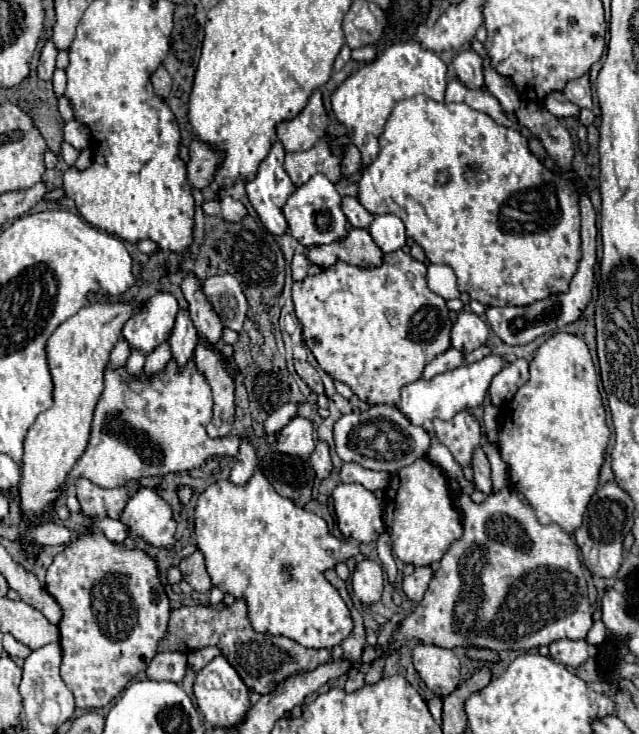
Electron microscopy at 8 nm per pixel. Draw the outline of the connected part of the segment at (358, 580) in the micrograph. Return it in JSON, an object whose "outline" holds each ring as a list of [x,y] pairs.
{"outline":[[[372,559],[360,561],[356,565],[354,573],[352,573],[352,589],[354,589],[354,595],[364,605],[372,605],[372,603],[380,601],[382,587],[384,587],[382,567],[376,561],[372,561]]]}

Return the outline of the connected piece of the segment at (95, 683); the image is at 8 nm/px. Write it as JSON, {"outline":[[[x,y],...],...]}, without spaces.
{"outline":[[[88,533],[68,543],[60,551],[46,573],[46,591],[56,599],[62,609],[60,645],[62,665],[60,677],[74,693],[76,707],[102,709],[110,705],[132,677],[148,667],[156,655],[158,641],[164,637],[170,619],[170,601],[160,583],[156,561],[140,547],[128,549],[124,543],[110,541],[104,533]]]}

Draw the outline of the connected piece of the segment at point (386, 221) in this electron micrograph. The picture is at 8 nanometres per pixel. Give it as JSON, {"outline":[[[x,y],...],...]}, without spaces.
{"outline":[[[376,215],[368,231],[384,253],[394,253],[406,245],[404,223],[398,215]]]}

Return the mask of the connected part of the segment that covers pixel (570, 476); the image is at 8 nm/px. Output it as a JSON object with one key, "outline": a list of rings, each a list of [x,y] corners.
{"outline":[[[554,333],[536,349],[528,383],[504,409],[500,441],[510,481],[534,507],[540,523],[558,523],[570,535],[582,525],[608,445],[604,421],[598,377],[586,343],[572,333]]]}

